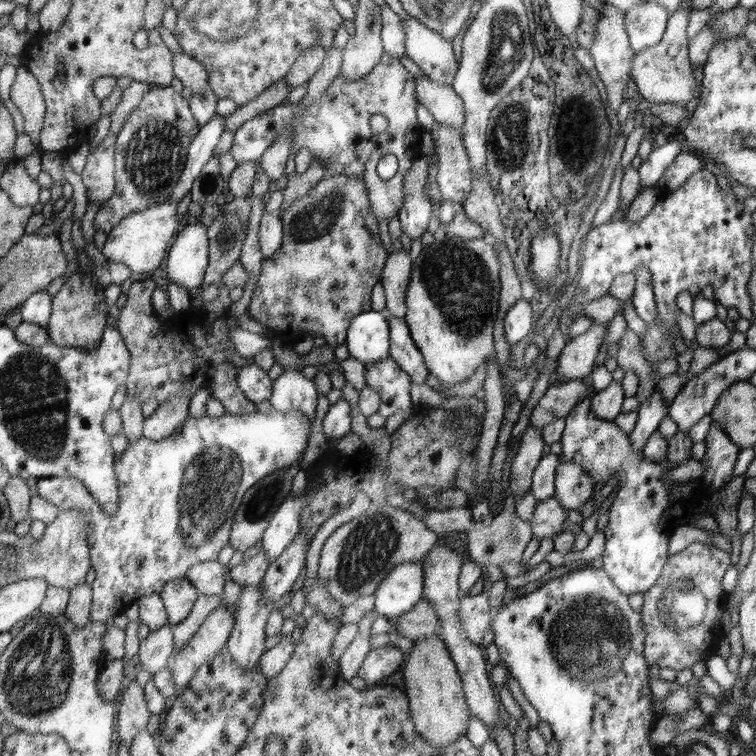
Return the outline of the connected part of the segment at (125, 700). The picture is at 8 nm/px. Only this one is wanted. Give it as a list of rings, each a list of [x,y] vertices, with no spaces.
[[[132,682],[126,691],[116,700],[120,703],[119,720],[117,722],[119,738],[123,744],[130,747],[141,730],[146,728],[150,720],[150,708],[146,708],[142,686]]]

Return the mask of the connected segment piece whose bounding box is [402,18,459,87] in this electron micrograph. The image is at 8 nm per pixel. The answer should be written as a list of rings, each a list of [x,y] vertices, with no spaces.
[[[402,20],[406,32],[406,56],[418,64],[428,79],[450,87],[458,70],[452,41],[443,39],[438,33],[418,20]]]

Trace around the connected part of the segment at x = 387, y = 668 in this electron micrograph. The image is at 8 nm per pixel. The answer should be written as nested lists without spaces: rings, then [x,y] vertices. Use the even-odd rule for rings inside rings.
[[[389,644],[382,648],[378,647],[365,656],[357,675],[367,686],[375,686],[376,682],[385,680],[390,674],[394,674],[404,662],[403,658],[404,652],[399,648]]]

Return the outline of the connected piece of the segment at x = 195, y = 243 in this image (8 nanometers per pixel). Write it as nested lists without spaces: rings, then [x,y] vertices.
[[[199,219],[196,223],[190,224],[180,232],[175,243],[168,250],[167,263],[164,269],[167,272],[167,280],[171,280],[180,286],[191,291],[203,283],[205,272],[209,263],[209,239],[207,236],[207,223]]]

